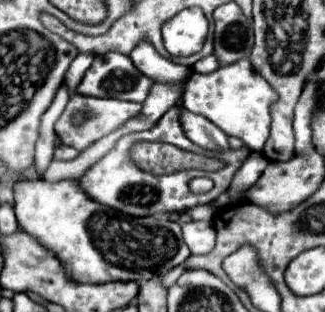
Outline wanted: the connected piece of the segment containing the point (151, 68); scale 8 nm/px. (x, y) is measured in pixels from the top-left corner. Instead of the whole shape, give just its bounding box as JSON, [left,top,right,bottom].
[129,41,187,83]

